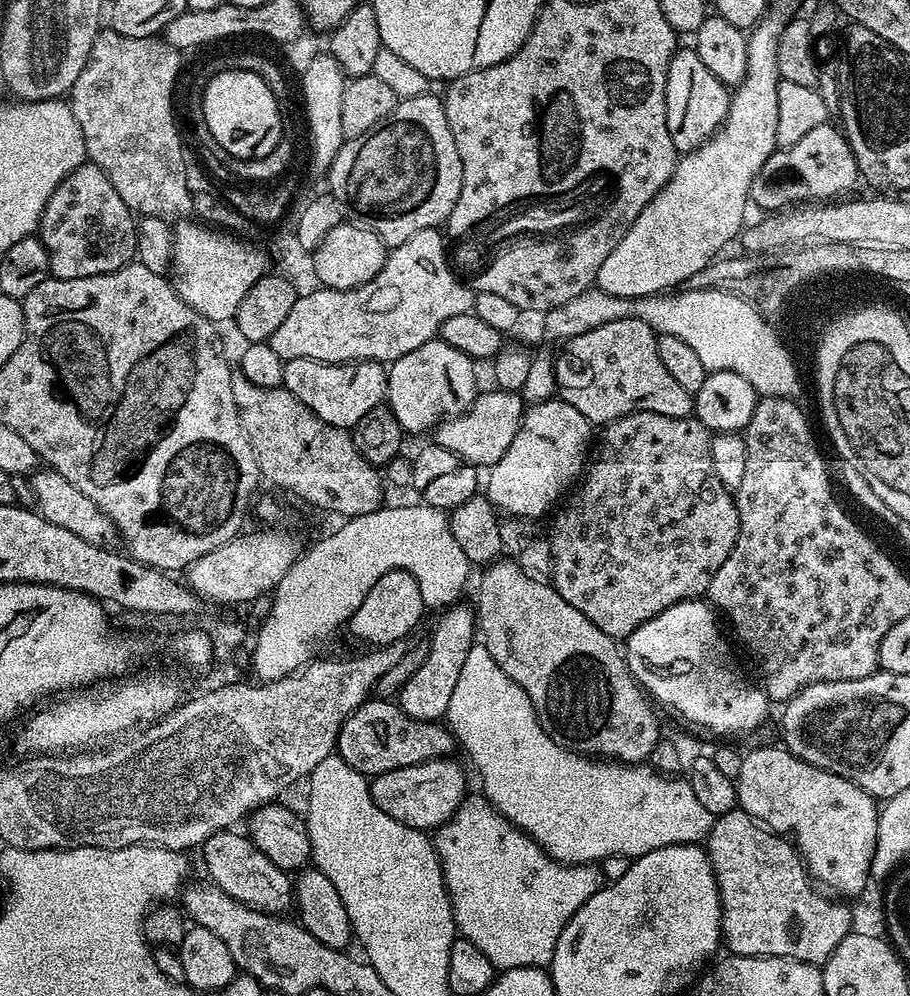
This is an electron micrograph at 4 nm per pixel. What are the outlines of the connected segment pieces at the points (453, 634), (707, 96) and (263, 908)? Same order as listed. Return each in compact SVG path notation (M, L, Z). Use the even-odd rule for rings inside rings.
M457 602L440 615L429 641L429 654L414 676L400 688L398 703L410 718L440 722L447 717L454 686L462 674L467 656L474 650L472 643L478 640L478 621L475 611L464 602Z
M677 47L666 70L666 130L670 130L670 142L674 142L677 153L692 152L720 129L728 113L729 99L729 85L723 84L721 80L714 78L714 74L710 74L710 70L706 70L706 65L702 63L702 58L698 58L695 47Z
M229 830L215 832L206 838L202 845L204 852L204 868L208 871L207 879L221 888L230 898L242 902L260 912L284 914L294 904L294 880L289 873L282 871L243 831Z

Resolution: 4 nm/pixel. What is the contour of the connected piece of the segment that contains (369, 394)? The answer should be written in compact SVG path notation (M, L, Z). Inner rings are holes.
M310 358L284 361L282 387L302 406L309 408L322 422L330 426L353 429L370 410L385 403L388 394L388 374L379 360L356 360L352 364L327 364Z

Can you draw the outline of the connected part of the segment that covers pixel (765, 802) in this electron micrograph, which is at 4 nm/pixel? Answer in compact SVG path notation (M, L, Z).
M783 746L745 751L742 770L735 781L736 803L739 807L749 812L765 828L777 834L796 836L794 847L800 853L808 875L817 885L825 889L833 888L828 890L844 898L855 898L863 890L870 874L871 859L874 858L880 816L877 801L871 794L838 774L810 766L810 762L802 762L802 758Z

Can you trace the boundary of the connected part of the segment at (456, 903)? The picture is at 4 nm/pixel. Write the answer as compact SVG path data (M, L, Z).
M469 795L441 826L435 829L434 843L444 867L444 881L456 919L457 933L474 942L498 970L506 968L547 969L554 958L558 938L566 922L602 887L599 867L591 864L560 864L516 828L483 795Z

